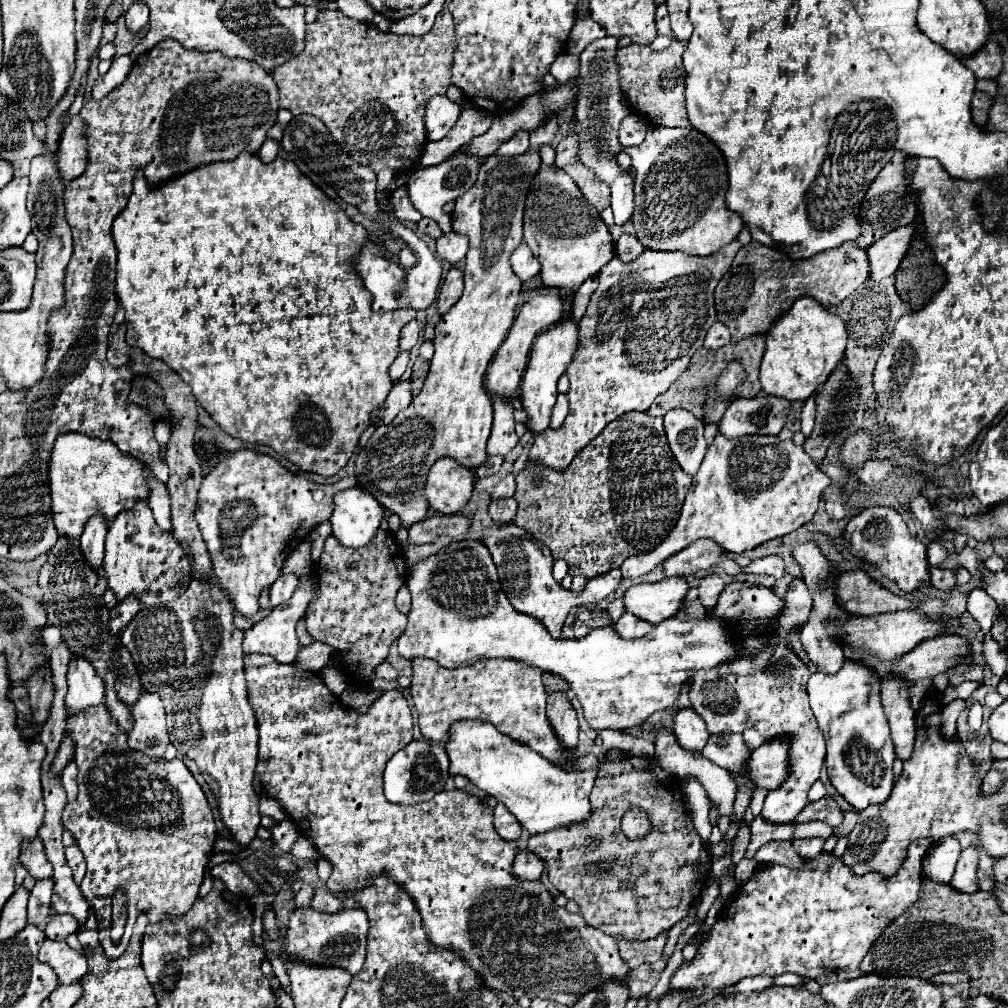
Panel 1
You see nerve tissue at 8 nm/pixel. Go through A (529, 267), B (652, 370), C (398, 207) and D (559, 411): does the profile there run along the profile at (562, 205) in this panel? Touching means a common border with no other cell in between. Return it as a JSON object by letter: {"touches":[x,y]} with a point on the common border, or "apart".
{"A":{"touches":[533,256]},"B":{"touches":[605,264]},"C":"apart","D":"apart"}

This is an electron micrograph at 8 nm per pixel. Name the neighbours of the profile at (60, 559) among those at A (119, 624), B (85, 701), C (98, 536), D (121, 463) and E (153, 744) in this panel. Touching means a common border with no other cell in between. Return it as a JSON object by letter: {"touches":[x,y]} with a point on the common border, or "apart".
{"A":{"touches":[109,625]},"B":{"touches":[96,673]},"C":{"touches":[85,559]},"D":{"touches":[69,539]},"E":{"touches":[131,718]}}

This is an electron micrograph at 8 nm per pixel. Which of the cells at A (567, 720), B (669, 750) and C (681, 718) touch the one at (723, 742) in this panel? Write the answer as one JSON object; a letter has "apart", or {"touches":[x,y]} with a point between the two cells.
{"A":"apart","B":{"touches":[717,764]},"C":{"touches":[705,743]}}

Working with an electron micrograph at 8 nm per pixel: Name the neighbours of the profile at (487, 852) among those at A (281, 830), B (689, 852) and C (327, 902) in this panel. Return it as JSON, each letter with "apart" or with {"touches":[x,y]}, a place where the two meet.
{"A":{"touches":[294,825]},"B":{"touches":[596,928]},"C":{"touches":[329,890]}}

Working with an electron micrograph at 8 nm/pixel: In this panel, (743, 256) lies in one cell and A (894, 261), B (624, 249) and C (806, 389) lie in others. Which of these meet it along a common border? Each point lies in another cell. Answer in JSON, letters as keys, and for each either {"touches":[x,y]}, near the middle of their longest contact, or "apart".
{"A":{"touches":[869,264]},"B":"apart","C":{"touches":[791,307]}}

